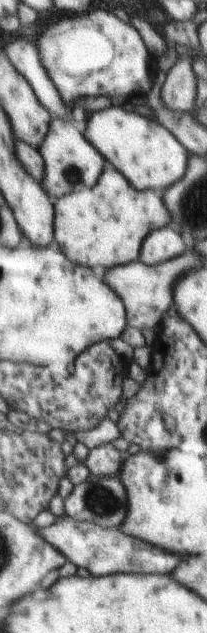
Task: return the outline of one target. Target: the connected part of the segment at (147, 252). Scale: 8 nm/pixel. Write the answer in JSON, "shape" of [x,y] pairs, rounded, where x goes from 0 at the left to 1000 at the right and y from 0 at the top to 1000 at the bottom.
{"shape":[[[812,354],[768,362],[734,362],[715,371],[720,374],[700,374],[700,384],[681,387],[681,400],[671,400],[671,409],[700,419],[831,411],[836,406],[850,408],[899,397],[884,378]]]}

